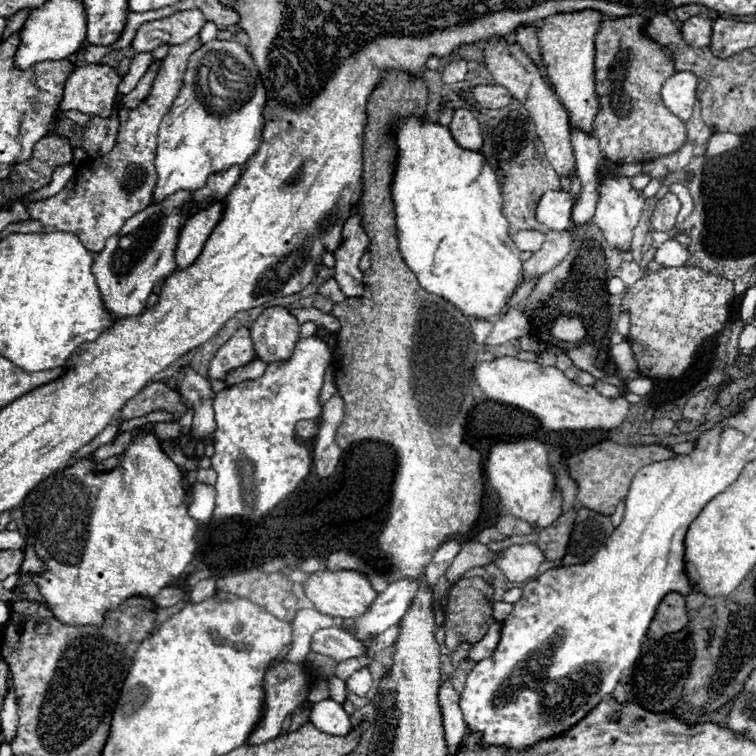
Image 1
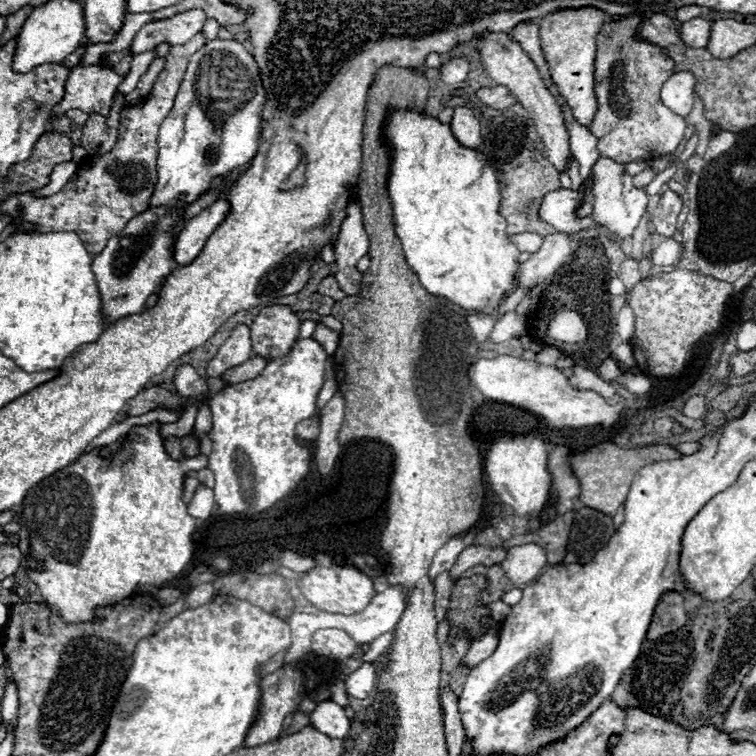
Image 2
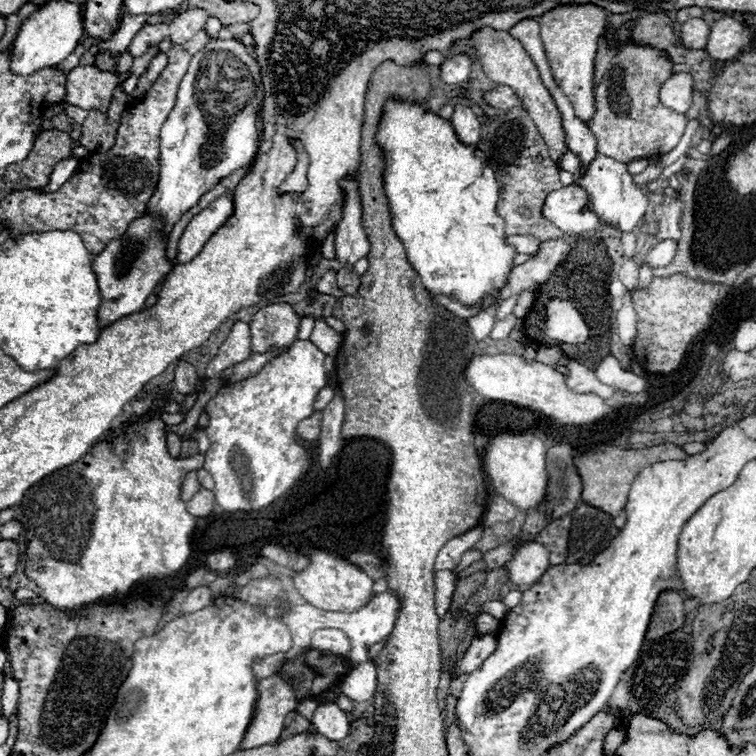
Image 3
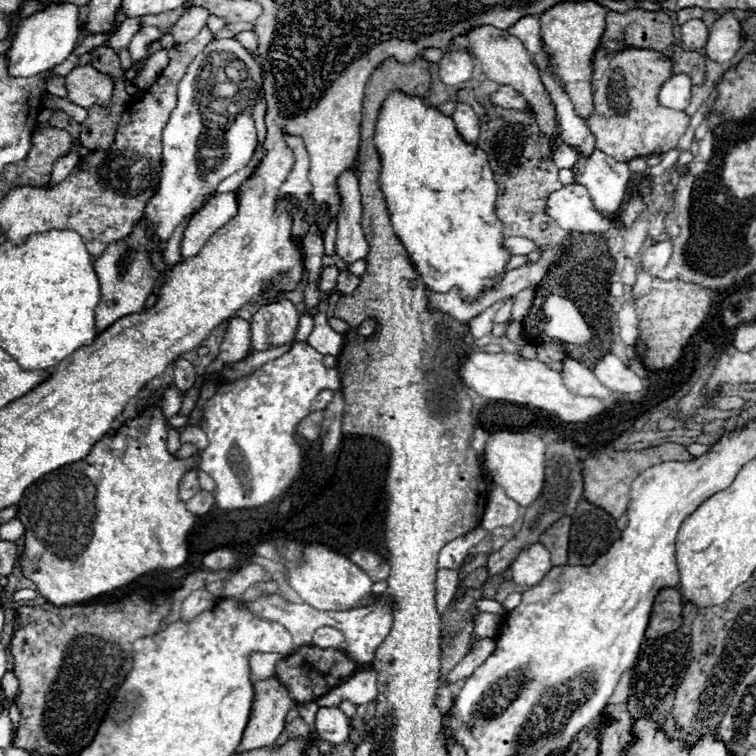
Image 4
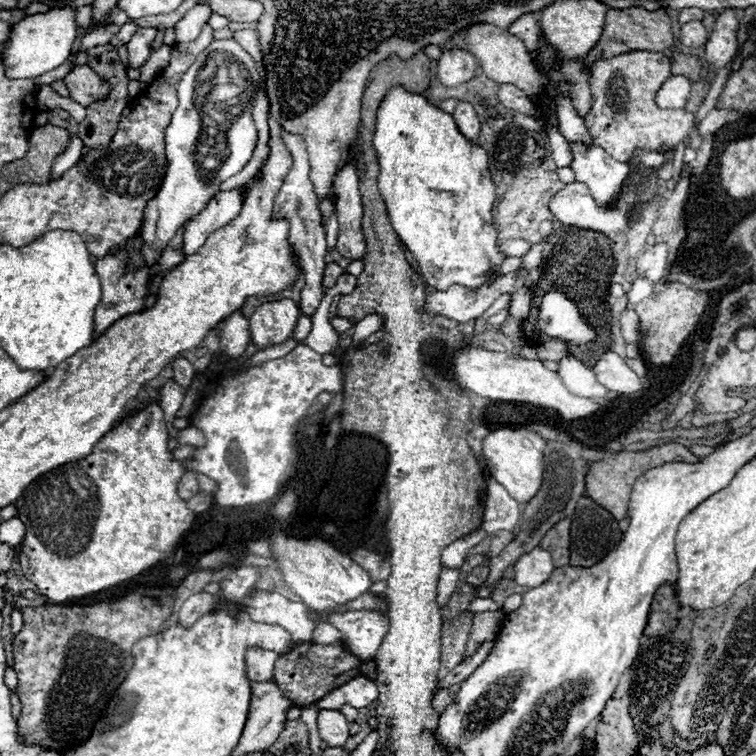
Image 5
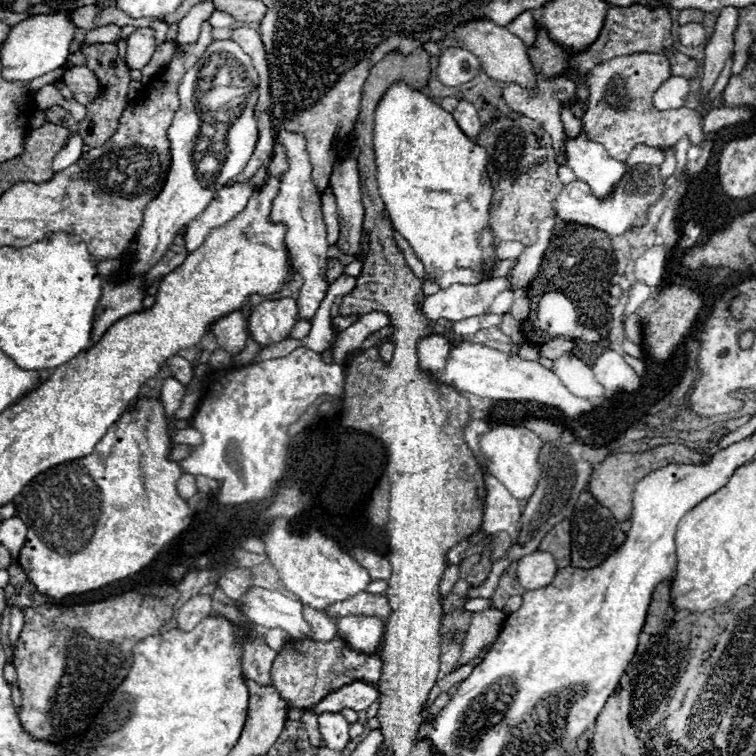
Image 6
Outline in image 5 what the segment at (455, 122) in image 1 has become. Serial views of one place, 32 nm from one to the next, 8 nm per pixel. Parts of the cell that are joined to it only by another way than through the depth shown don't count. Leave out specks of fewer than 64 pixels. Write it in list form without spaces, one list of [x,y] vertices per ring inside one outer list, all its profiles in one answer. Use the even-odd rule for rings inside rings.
[[[458,102],[452,116],[456,120],[456,126],[462,130],[462,134],[474,142],[480,134],[480,120],[474,106],[470,102]]]

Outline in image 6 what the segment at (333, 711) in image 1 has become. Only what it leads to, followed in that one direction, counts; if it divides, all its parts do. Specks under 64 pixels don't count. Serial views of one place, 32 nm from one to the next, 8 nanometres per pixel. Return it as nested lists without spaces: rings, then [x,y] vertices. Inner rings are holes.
[[[320,714],[318,728],[324,740],[324,746],[336,752],[342,752],[348,744],[348,722],[342,714]]]

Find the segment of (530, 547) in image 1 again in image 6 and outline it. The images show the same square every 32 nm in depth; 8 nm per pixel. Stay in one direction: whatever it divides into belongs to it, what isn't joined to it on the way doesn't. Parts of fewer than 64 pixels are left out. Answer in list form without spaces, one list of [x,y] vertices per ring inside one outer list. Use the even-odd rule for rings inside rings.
[[[532,552],[522,556],[518,562],[518,582],[528,590],[538,590],[550,586],[558,572],[556,560],[548,552]]]

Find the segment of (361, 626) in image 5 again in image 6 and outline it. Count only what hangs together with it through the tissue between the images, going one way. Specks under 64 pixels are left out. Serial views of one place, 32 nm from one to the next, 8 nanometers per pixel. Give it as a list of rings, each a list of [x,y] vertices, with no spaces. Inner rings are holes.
[[[362,616],[342,618],[338,628],[342,632],[342,638],[346,638],[346,642],[354,646],[354,650],[362,650],[362,652],[376,650],[378,640],[384,632],[378,618],[362,618]]]

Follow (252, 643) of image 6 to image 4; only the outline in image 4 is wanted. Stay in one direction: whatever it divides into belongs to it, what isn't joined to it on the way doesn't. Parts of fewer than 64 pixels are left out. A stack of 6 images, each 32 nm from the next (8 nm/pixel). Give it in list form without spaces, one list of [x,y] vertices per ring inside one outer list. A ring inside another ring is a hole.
[[[254,652],[250,654],[250,680],[258,682],[258,680],[268,680],[274,676],[274,668],[276,662],[282,658],[284,654],[264,654],[264,652]]]

